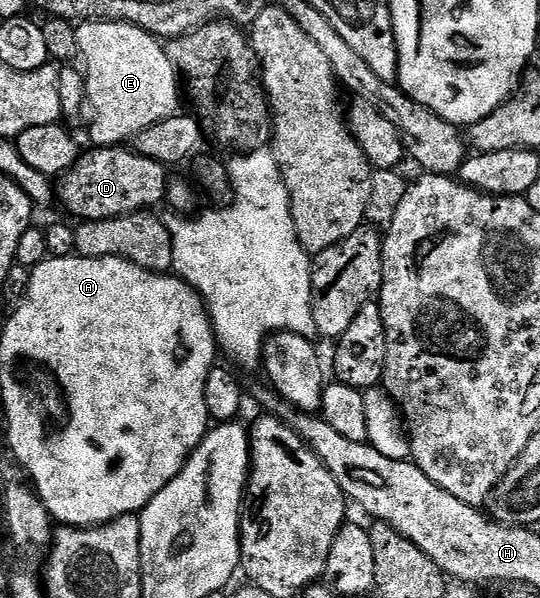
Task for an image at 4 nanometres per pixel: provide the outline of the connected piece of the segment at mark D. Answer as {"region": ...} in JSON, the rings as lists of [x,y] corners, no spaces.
{"region":[[[93,147],[90,153],[82,152],[69,170],[61,174],[55,185],[55,197],[73,217],[81,217],[82,222],[115,219],[124,213],[139,213],[149,211],[166,200],[167,190],[171,180],[167,175],[167,167],[155,159],[147,159],[144,155],[129,147]]]}

